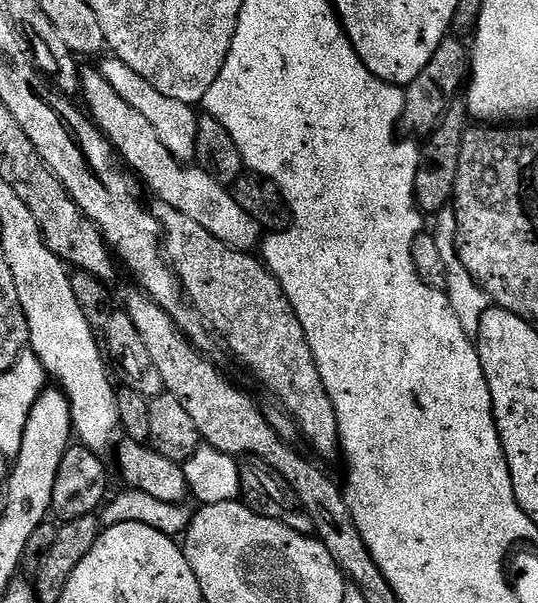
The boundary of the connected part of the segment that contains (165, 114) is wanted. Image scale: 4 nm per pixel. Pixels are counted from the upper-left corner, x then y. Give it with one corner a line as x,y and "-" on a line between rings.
112,56
106,58
105,63
100,63
99,69
107,84
111,84
111,88
115,88
115,92
119,92
119,96
123,96
127,104
131,104
131,108
139,111
152,124
155,133
159,135
159,140
163,140
167,152
171,152
175,160
186,164
192,163
198,157
195,152
198,111
194,107
183,104
183,100
171,100
171,96
163,96
163,92
155,92
155,88
151,88
151,84
147,84
147,80
139,76
139,72
131,72
131,68
123,64
123,60

